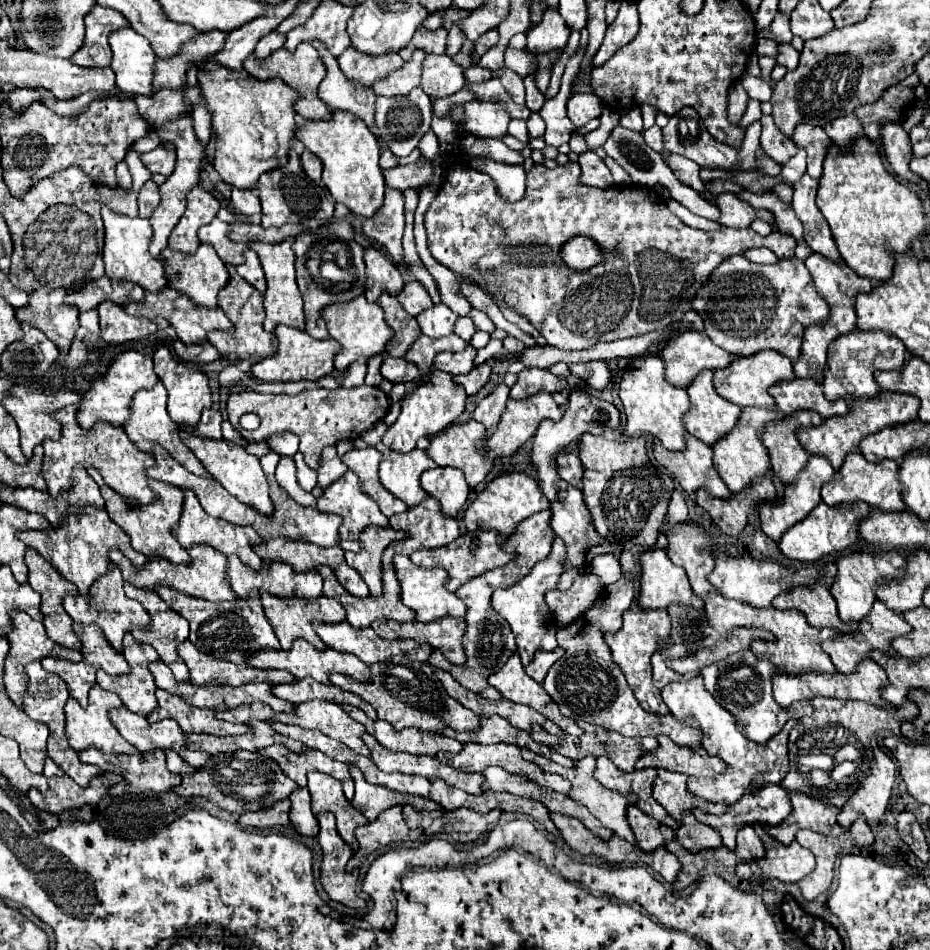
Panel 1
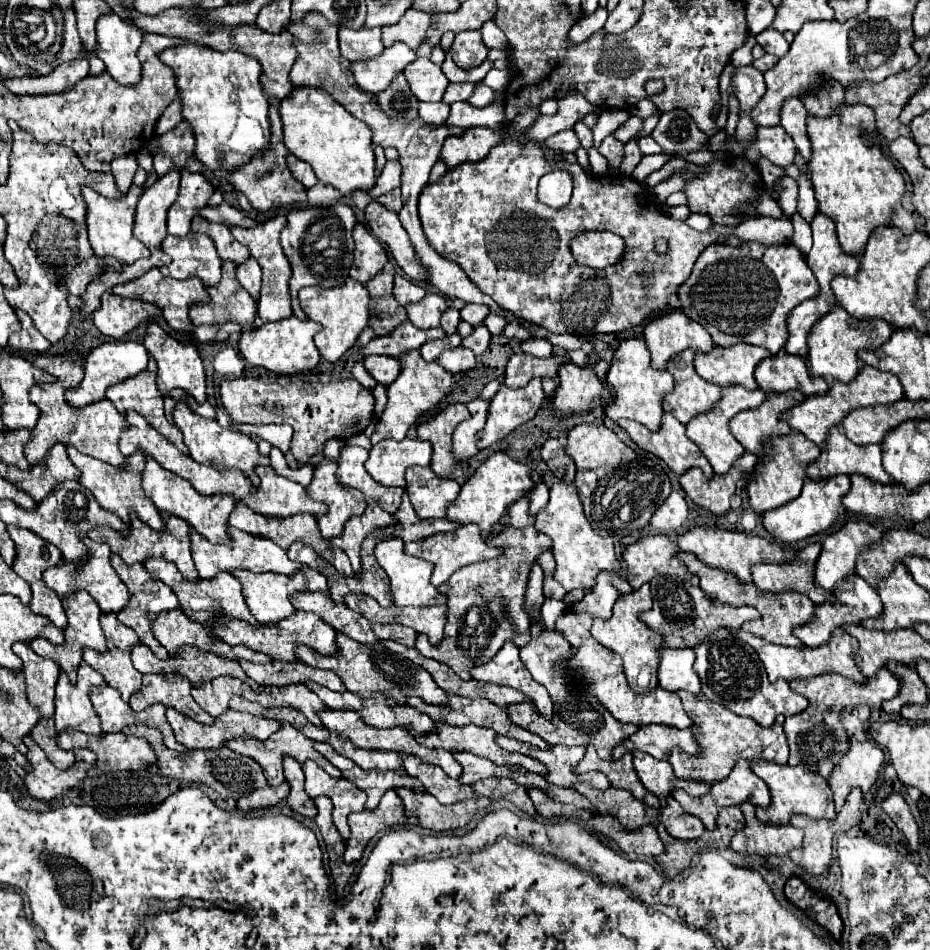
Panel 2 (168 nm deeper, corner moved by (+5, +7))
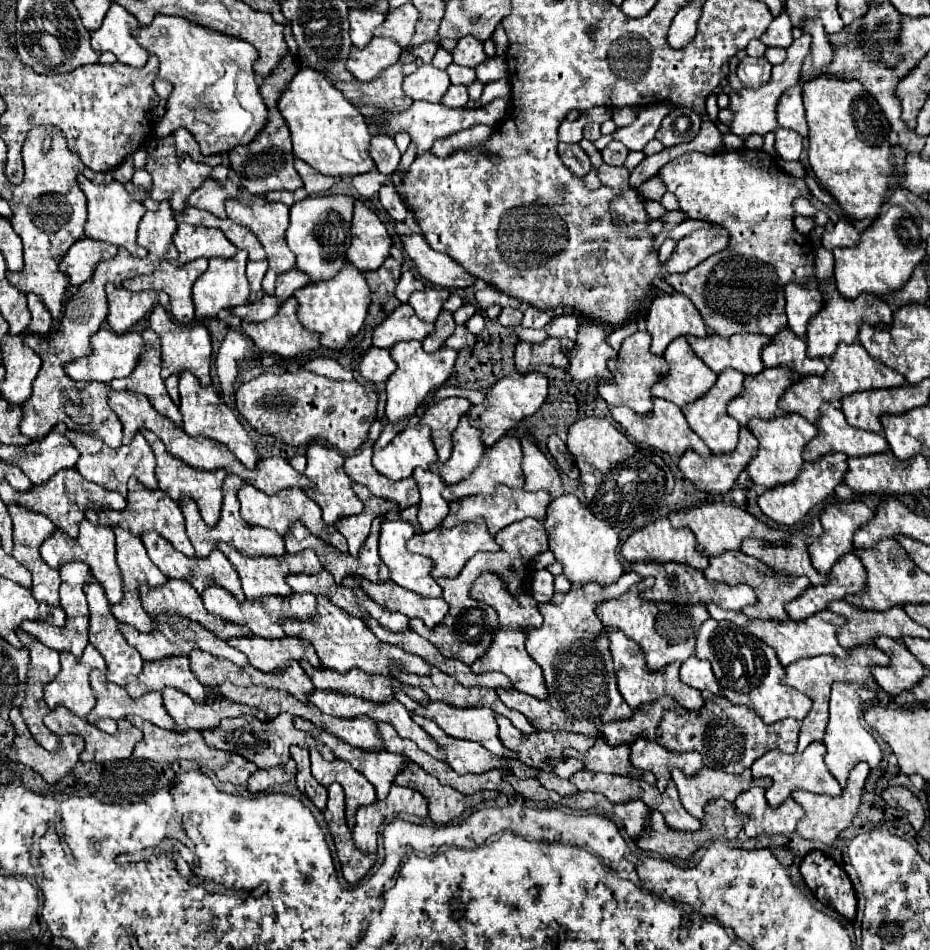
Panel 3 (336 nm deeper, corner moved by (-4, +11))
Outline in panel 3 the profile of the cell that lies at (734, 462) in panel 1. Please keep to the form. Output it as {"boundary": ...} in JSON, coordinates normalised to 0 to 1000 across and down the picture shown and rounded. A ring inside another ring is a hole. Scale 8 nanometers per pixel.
{"boundary":[[[781,388],[778,393],[772,395],[772,401],[770,405],[759,414],[755,416],[751,422],[738,426],[733,433],[735,433],[735,439],[742,447],[742,452],[763,471],[763,475],[768,479],[781,479],[781,477],[787,477],[791,466],[794,466],[794,454],[796,454],[796,447],[794,443],[789,443],[783,435],[781,435],[781,426],[794,418],[800,409],[800,395],[796,391],[789,391],[789,388]]]}

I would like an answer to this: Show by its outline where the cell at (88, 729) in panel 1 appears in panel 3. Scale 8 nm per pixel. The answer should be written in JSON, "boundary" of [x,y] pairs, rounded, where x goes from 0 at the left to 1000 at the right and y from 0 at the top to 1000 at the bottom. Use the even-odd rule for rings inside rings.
{"boundary":[[[99,679],[90,683],[90,689],[84,696],[75,687],[65,687],[65,698],[67,706],[47,725],[49,742],[54,746],[67,742],[84,755],[92,757],[103,742],[101,727],[97,725],[97,706],[108,704],[114,708],[114,698]]]}

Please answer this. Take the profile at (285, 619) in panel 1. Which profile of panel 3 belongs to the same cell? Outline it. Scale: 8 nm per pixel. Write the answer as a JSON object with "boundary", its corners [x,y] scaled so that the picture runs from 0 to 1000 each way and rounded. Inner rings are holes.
{"boundary":[[[237,572],[234,578],[247,588],[247,593],[254,597],[258,609],[260,609],[260,620],[262,620],[262,626],[267,633],[280,633],[288,626],[295,626],[295,628],[312,628],[314,622],[308,614],[308,607],[310,605],[316,605],[316,603],[344,603],[348,597],[342,588],[342,584],[333,578],[325,580],[325,582],[318,582],[318,584],[305,584],[303,588],[295,588],[295,586],[260,586],[254,578],[249,578],[247,574],[243,572]]]}

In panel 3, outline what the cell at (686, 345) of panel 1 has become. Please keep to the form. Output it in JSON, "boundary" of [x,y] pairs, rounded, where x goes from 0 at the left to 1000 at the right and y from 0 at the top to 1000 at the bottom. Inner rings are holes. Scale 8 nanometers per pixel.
{"boundary":[[[710,308],[699,321],[695,346],[701,353],[699,369],[703,374],[712,374],[727,355],[761,353],[761,344],[757,342],[751,325],[733,308]]]}

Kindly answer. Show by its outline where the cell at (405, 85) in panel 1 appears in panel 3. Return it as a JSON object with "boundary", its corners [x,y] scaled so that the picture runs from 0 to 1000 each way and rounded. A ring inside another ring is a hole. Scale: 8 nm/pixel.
{"boundary":[[[402,39],[391,52],[378,49],[372,73],[385,83],[385,85],[400,85],[411,77],[411,73],[428,66],[432,58],[432,49],[419,41]]]}

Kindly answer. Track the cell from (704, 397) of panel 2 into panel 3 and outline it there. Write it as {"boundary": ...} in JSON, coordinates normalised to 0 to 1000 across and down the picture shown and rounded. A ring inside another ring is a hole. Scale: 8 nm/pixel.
{"boundary":[[[738,355],[725,357],[714,369],[714,378],[720,382],[720,391],[701,407],[701,416],[723,422],[729,428],[746,424],[772,399],[772,395],[748,376]]]}

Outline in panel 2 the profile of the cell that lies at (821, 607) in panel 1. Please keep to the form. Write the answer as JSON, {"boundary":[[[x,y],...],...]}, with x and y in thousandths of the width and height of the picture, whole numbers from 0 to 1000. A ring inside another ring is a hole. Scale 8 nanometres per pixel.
{"boundary":[[[870,572],[861,580],[857,580],[855,588],[840,595],[829,593],[814,593],[808,597],[810,614],[820,622],[861,622],[866,624],[876,637],[889,633],[891,624],[885,618],[878,618],[876,607],[876,591],[881,586],[883,572]]]}

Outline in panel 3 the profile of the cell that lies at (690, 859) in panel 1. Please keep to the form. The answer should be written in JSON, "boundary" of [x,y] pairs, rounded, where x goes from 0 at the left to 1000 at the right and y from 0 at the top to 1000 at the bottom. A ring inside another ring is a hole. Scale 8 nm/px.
{"boundary":[[[701,854],[699,860],[699,877],[695,875],[684,889],[690,896],[710,898],[712,902],[727,902],[733,906],[740,906],[746,900],[746,894],[753,889],[746,889],[746,877],[729,877],[720,873],[712,860],[712,856]]]}

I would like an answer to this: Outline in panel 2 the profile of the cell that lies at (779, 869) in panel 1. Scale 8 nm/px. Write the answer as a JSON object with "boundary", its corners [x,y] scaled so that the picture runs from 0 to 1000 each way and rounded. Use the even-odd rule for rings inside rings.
{"boundary":[[[801,843],[795,847],[801,858],[801,881],[803,881],[803,898],[814,900],[848,900],[853,892],[861,892],[863,877],[853,868],[827,868],[818,866],[812,860],[812,849]]]}

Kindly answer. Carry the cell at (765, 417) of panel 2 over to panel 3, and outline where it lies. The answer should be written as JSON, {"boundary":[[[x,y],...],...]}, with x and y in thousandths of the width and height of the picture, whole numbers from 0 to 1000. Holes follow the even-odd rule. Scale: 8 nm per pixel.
{"boundary":[[[837,386],[822,388],[813,397],[802,397],[798,418],[791,418],[783,426],[783,435],[796,445],[796,449],[804,449],[806,441],[834,441],[839,418],[858,401],[858,393]]]}

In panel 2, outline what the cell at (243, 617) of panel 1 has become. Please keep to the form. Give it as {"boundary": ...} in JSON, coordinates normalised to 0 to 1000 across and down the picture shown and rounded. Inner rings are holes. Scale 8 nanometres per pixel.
{"boundary":[[[162,586],[162,588],[158,588],[154,595],[156,595],[156,599],[162,603],[165,609],[171,609],[171,612],[175,612],[177,616],[182,616],[182,618],[186,620],[186,624],[190,626],[192,637],[199,641],[199,645],[201,645],[203,649],[216,654],[218,658],[223,658],[225,666],[229,666],[229,660],[227,660],[225,649],[231,647],[231,645],[235,645],[235,643],[240,643],[240,645],[244,645],[244,647],[248,647],[248,649],[253,649],[253,652],[261,652],[261,654],[266,654],[268,658],[274,658],[274,660],[276,660],[276,654],[270,649],[270,645],[268,645],[268,641],[266,641],[266,637],[263,637],[263,631],[261,631],[261,624],[259,624],[259,614],[257,614],[248,603],[233,603],[229,609],[201,612],[201,609],[195,607],[192,599],[190,599],[186,593],[177,591],[175,586]]]}

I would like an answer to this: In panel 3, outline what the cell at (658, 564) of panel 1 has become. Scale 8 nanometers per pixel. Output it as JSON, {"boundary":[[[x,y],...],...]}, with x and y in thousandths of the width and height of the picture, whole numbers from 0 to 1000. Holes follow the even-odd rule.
{"boundary":[[[710,546],[705,551],[699,551],[690,557],[686,557],[684,561],[680,561],[673,572],[669,574],[667,582],[677,591],[677,593],[699,593],[699,591],[723,591],[723,593],[738,593],[751,601],[757,601],[761,595],[761,586],[753,584],[748,580],[748,567],[742,561],[742,557],[733,555],[733,557],[725,557],[720,553],[718,546]]]}

